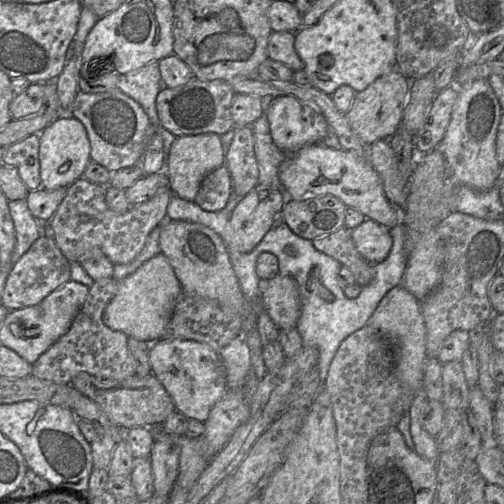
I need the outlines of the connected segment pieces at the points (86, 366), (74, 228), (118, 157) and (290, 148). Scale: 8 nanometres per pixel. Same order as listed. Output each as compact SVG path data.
M114 278L95 281L89 287L86 300L68 331L32 364L31 374L56 384L70 385L79 373L109 379L124 379L135 375L135 363L127 343L128 336L121 331L110 329L102 321L103 311L116 291L117 280Z
M82 177L67 187L62 202L48 222L48 229L69 262L80 263L85 251L99 247L113 264L127 264L140 253L151 231L166 220L167 207L173 195L169 186L160 188L150 200L118 214L107 207L106 185L95 184Z
M115 88L103 93L78 91L72 104L72 116L85 127L90 142L90 159L114 173L135 165L156 132L143 108Z
M281 95L265 101L265 114L271 137L276 146L286 154L293 154L309 144L321 143L329 130L329 125L321 112L295 96Z

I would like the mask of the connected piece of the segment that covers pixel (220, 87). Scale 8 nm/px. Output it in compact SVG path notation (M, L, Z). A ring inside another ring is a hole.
M196 77L176 88L162 86L156 97L156 111L161 127L174 136L203 133L225 134L234 127L231 107L236 93L227 81L202 81Z

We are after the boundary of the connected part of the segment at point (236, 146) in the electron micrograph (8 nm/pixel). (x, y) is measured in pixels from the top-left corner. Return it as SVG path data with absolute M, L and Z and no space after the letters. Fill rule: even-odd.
M251 126L235 128L225 165L232 179L232 192L243 198L258 185L259 169Z

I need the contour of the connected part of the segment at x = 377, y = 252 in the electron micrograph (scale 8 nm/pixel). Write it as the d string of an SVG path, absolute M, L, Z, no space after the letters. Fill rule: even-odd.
M371 219L351 230L352 240L357 251L371 264L384 261L390 253L393 238L389 229Z

